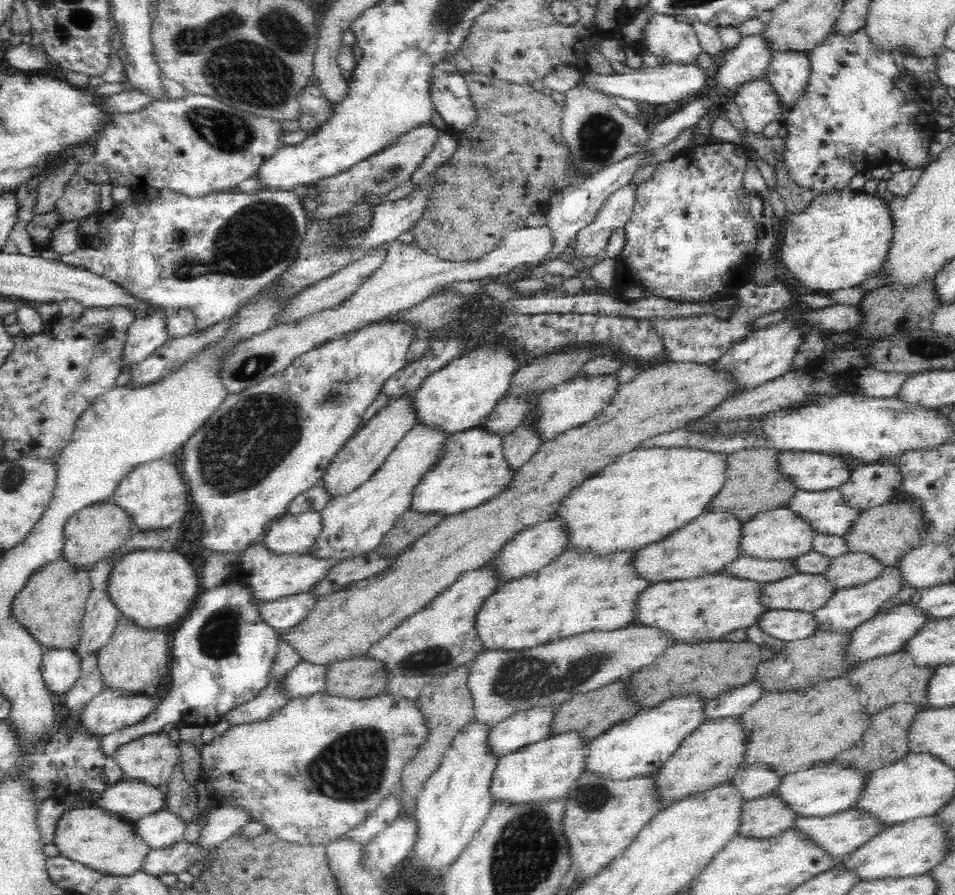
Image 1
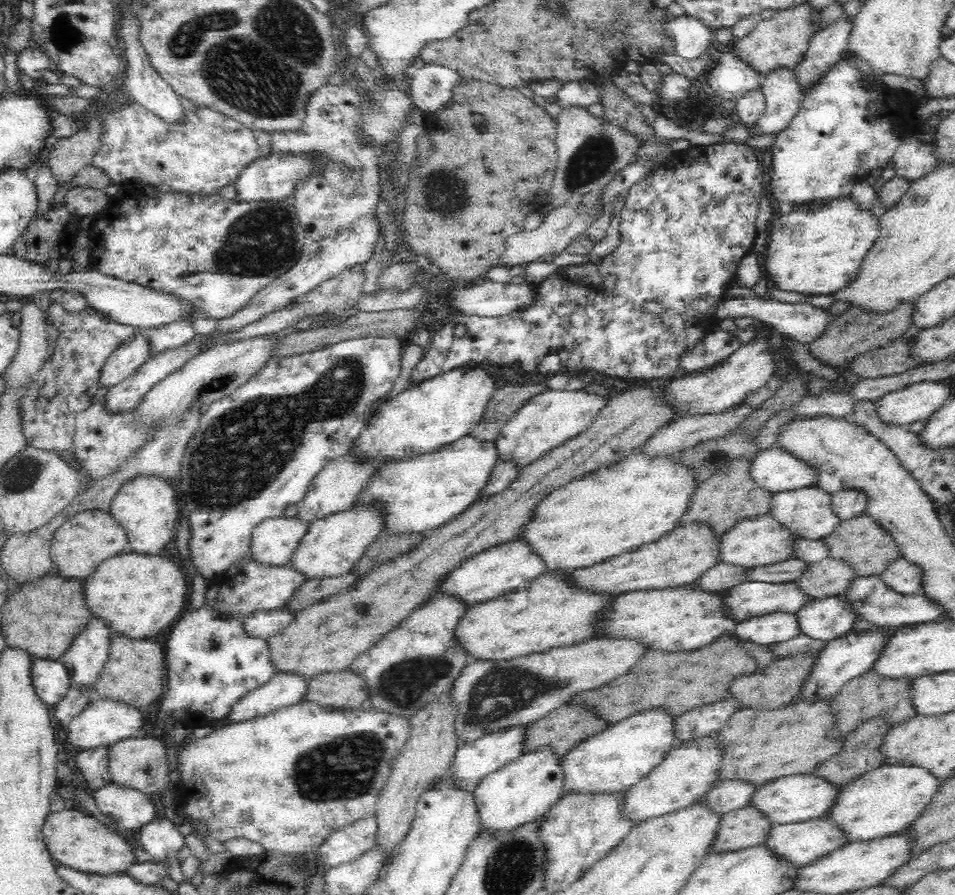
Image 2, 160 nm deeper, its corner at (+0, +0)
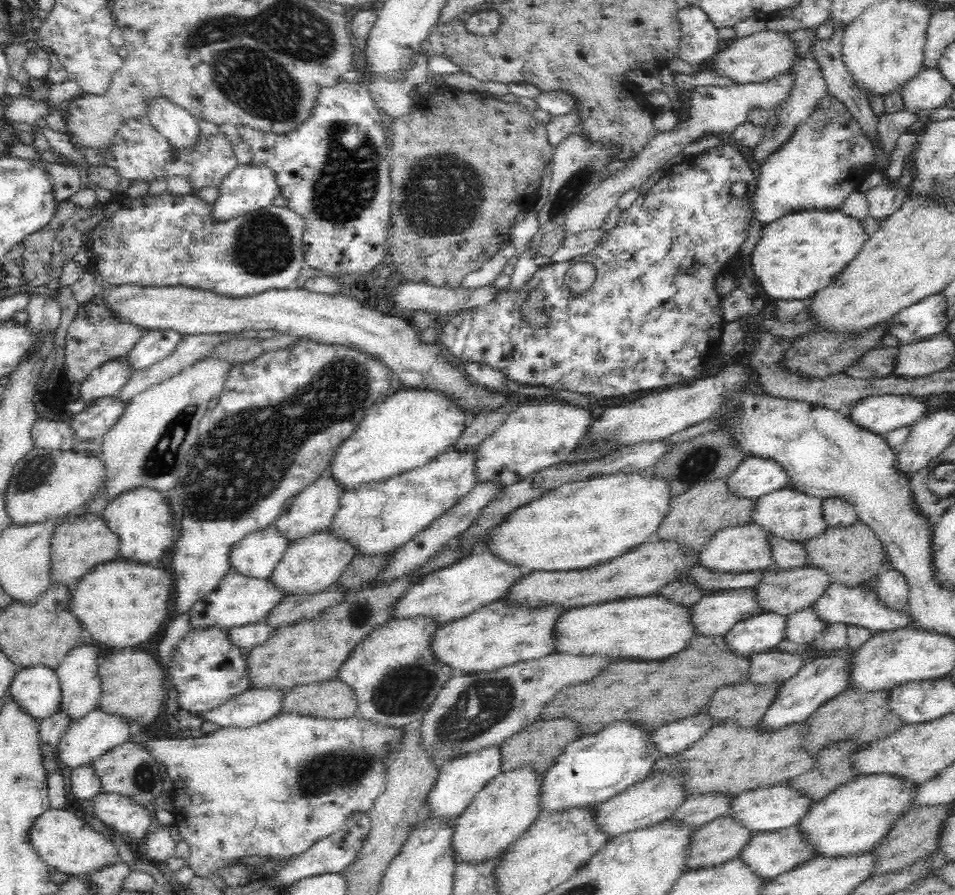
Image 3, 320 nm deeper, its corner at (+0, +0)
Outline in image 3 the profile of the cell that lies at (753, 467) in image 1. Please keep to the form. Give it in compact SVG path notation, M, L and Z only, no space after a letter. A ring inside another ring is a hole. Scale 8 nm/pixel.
M728 477L707 480L690 488L688 492L672 498L670 512L653 537L657 540L678 539L689 550L701 552L716 532L724 527L744 526L752 523L756 499L738 496L728 487Z

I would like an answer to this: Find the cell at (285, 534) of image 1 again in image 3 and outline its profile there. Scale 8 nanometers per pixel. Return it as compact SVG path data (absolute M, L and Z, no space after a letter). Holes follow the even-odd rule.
M274 522L263 529L249 532L242 540L232 545L232 570L251 578L271 579L290 543L290 539L286 534L280 533Z

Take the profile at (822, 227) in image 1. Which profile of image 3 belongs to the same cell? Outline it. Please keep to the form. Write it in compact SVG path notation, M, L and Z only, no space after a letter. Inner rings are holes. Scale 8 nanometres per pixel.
M840 208L804 210L788 214L775 222L763 225L760 240L748 257L750 276L755 285L762 288L769 298L772 296L771 300L810 299L835 281L836 276L856 258L856 254L862 250L868 239L863 222L851 218Z

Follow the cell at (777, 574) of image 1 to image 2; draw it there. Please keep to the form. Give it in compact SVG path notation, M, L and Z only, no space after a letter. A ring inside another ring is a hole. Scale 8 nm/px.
M720 562L692 584L708 591L726 592L740 584L751 582L751 570L744 566Z

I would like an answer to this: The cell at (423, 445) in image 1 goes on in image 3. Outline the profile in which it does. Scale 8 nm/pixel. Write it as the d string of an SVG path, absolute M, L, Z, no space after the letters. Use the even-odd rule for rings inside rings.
M330 527L317 531L290 543L282 561L276 566L271 580L280 586L286 595L320 594L328 586L334 585L344 573L346 566L359 553L356 543L340 537Z

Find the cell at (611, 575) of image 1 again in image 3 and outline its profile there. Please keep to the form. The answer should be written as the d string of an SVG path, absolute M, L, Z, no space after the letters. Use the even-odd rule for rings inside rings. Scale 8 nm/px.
M508 598L498 599L460 620L443 624L432 640L432 650L456 673L489 671L515 662L542 658L556 653L557 625L568 610L568 607L550 603L531 607L527 603L508 601Z

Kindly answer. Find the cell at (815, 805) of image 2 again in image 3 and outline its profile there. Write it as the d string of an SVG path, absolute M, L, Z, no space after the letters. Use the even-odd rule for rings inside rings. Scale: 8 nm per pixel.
M784 782L758 787L736 795L727 814L739 818L752 832L768 832L798 824L804 816L807 816L814 804L812 797L800 794L800 789L790 782Z

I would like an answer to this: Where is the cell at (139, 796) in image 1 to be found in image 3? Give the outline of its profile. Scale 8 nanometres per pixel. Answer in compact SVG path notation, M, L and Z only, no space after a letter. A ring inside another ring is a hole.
M102 792L92 798L93 816L131 842L143 840L154 821L150 810L124 794Z

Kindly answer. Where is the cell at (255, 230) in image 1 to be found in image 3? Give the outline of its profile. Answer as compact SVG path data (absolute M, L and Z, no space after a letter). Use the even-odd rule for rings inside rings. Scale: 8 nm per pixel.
M169 191L140 198L124 196L120 206L116 206L116 200L110 202L106 218L87 233L89 248L96 258L98 279L108 285L184 286L226 298L255 297L267 290L282 290L294 284L305 265L302 235L301 217L287 206L271 205L221 222L215 219L212 204L197 193L173 195Z

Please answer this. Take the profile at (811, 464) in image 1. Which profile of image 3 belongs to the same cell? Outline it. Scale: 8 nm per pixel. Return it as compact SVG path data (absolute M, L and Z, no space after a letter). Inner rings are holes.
M747 456L740 466L728 477L728 487L732 493L758 499L775 490L786 488L790 475L774 459L760 456Z

